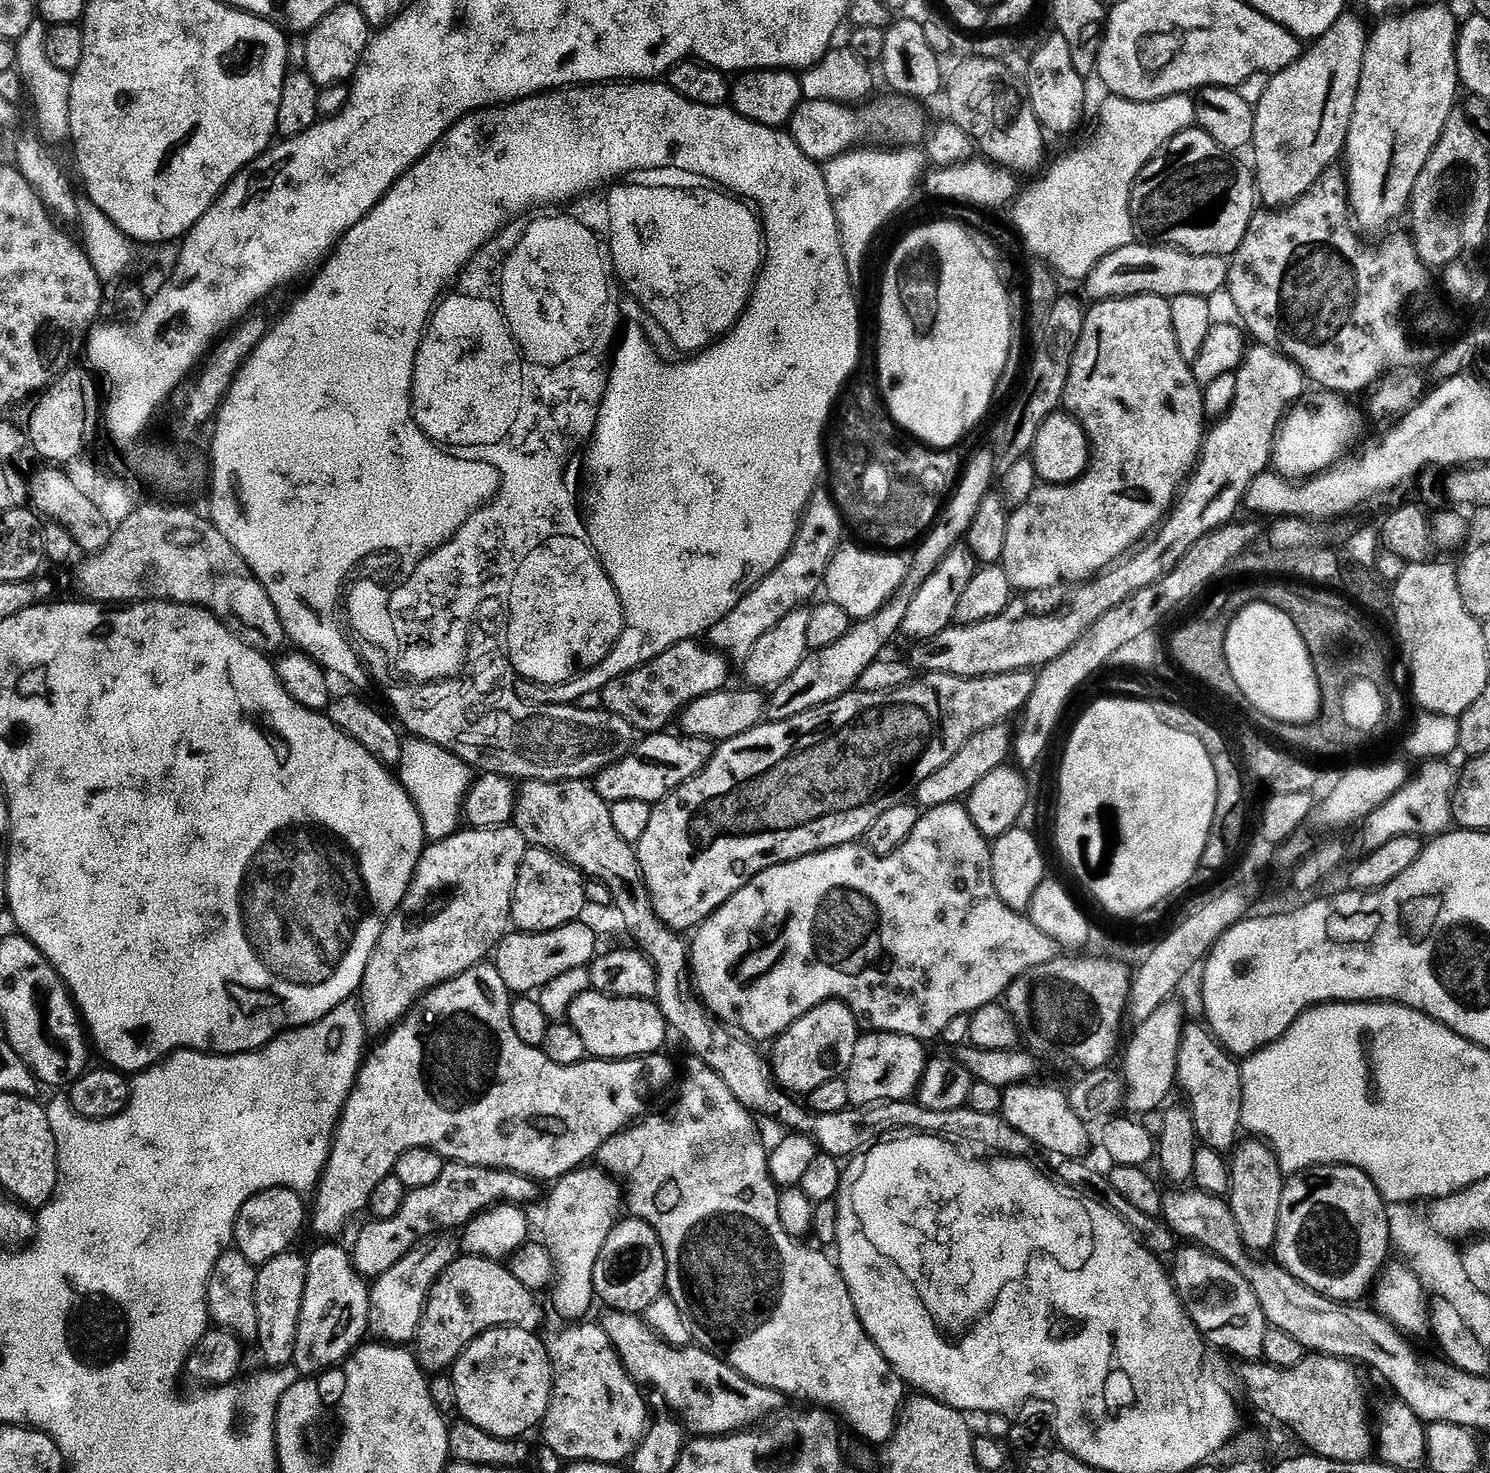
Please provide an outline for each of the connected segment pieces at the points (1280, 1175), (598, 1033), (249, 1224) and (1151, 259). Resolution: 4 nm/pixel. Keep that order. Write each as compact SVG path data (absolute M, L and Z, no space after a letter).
M1256 1138L1248 1140L1235 1149L1231 1157L1232 1186L1230 1189L1230 1207L1232 1217L1240 1227L1240 1239L1249 1249L1271 1249L1276 1242L1278 1234L1278 1222L1282 1210L1282 1198L1284 1197L1284 1185L1286 1173L1280 1169L1280 1163L1276 1161L1276 1153L1267 1143Z
M599 991L584 992L568 1008L567 1023L573 1024L586 1042L589 1057L597 1060L633 1060L659 1053L670 1029L659 1004L652 1000L621 1000Z
M271 1188L251 1196L242 1206L236 1219L235 1247L257 1266L278 1258L289 1251L304 1228L304 1200L301 1193L290 1188Z
M1135 242L1106 254L1083 281L1089 301L1115 300L1122 296L1162 296L1171 298L1182 294L1214 295L1228 282L1229 261L1223 256L1195 256L1156 242Z

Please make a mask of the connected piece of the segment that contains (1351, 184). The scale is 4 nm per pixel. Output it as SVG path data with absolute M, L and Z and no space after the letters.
M1443 3L1432 4L1429 8L1413 7L1411 10L1401 11L1399 14L1388 14L1383 17L1384 24L1388 27L1388 32L1383 32L1380 28L1372 28L1366 54L1364 55L1364 65L1362 66L1362 78L1360 79L1360 89L1356 95L1356 113L1352 116L1352 127L1348 129L1348 142L1346 145L1346 160L1348 156L1348 168L1346 167L1346 179L1348 182L1348 201L1355 219L1364 224L1380 226L1388 224L1392 219L1403 214L1409 207L1412 191L1416 185L1416 179L1422 174L1446 122L1453 114L1456 104L1456 88L1461 87L1460 71L1456 69L1456 37L1458 35L1458 22L1452 17L1451 10Z

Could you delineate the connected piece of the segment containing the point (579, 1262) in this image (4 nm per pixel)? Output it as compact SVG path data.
M581 1166L575 1172L569 1172L568 1175L560 1177L556 1188L552 1192L552 1197L548 1200L548 1217L544 1220L544 1236L548 1246L548 1252L552 1255L552 1262L554 1265L554 1283L551 1285L550 1293L552 1292L552 1304L556 1307L556 1312L560 1316L582 1316L584 1318L588 1311L592 1308L592 1300L594 1304L594 1297L596 1296L596 1287L594 1286L594 1266L598 1262L598 1254L602 1254L602 1246L606 1246L606 1238L612 1233L614 1225L617 1223L618 1215L616 1216L616 1207L621 1207L622 1192L615 1188L613 1179L608 1174L596 1166Z

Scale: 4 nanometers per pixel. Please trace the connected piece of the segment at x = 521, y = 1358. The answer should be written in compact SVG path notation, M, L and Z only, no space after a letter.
M505 1326L483 1332L465 1348L450 1369L459 1415L500 1440L516 1440L531 1428L539 1429L548 1412L548 1405L552 1403L554 1360L548 1357L547 1346L528 1330L524 1326Z

